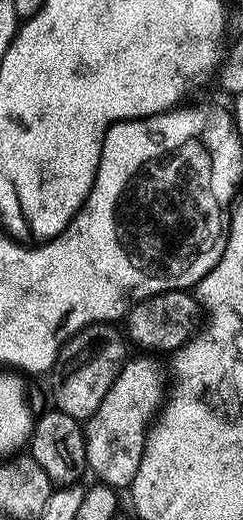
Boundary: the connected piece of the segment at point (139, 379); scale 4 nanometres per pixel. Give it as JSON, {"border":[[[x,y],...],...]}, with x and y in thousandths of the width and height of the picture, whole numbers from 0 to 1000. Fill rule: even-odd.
{"border":[[[576,683],[539,694],[527,690],[494,706],[465,744],[346,817],[362,902],[387,908],[412,929],[477,942],[527,940],[564,912],[621,827],[613,812],[658,794],[687,758],[658,696],[634,690],[634,683]]]}

